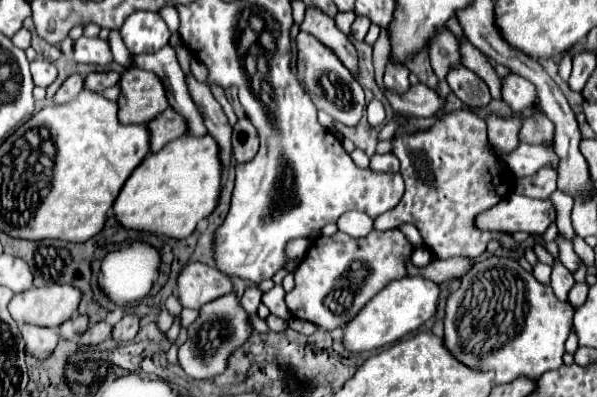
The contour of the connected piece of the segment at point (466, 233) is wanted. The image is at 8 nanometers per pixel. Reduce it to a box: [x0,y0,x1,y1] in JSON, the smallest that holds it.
[375,108,519,260]

